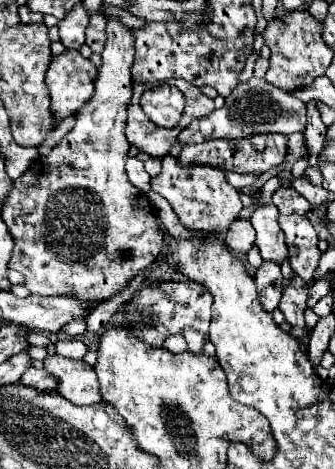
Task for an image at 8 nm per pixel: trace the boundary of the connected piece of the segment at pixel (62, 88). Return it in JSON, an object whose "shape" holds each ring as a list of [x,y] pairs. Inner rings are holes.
{"shape":[[[65,51],[51,59],[45,75],[45,83],[51,95],[51,113],[55,127],[69,115],[75,115],[83,101],[93,97],[93,81],[97,77],[97,67],[91,59],[81,57],[79,51]]]}

